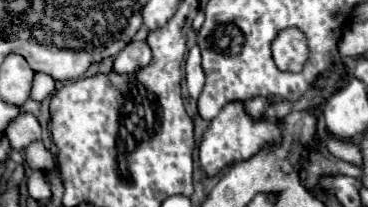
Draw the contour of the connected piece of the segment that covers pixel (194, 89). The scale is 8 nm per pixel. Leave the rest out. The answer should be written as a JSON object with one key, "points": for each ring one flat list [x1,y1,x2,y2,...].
{"points":[[197,45,189,51,187,65,185,65,185,79,187,79,189,95,197,101,197,97,199,97,203,85,205,85,205,75,203,75,203,69,201,69,201,51,199,51]]}

